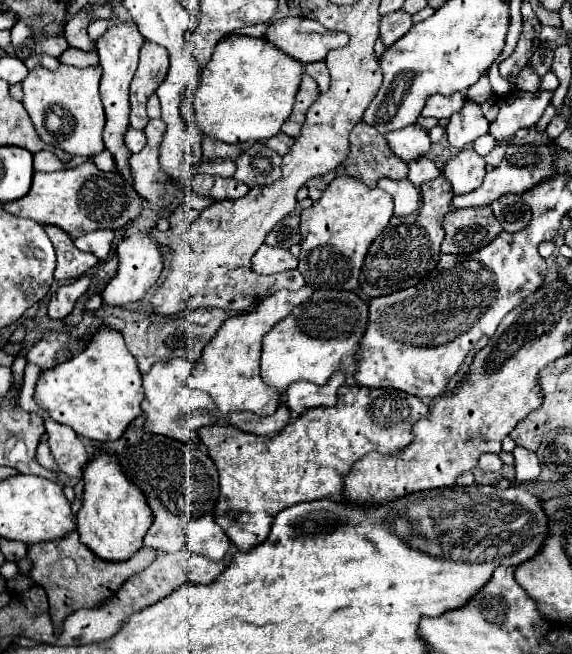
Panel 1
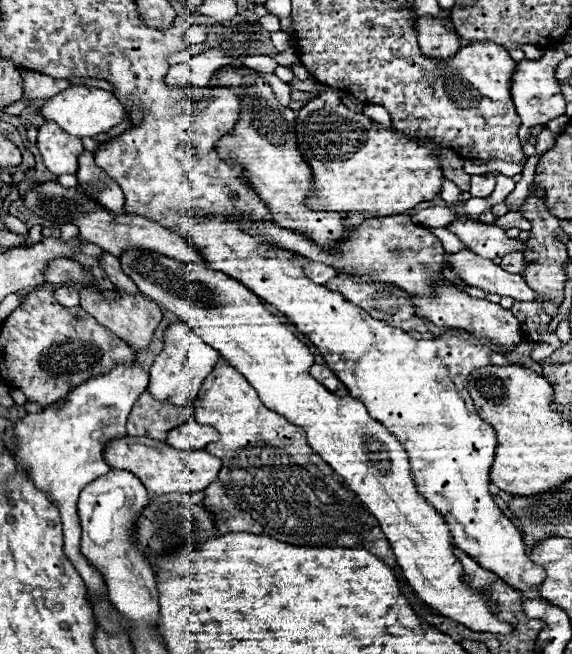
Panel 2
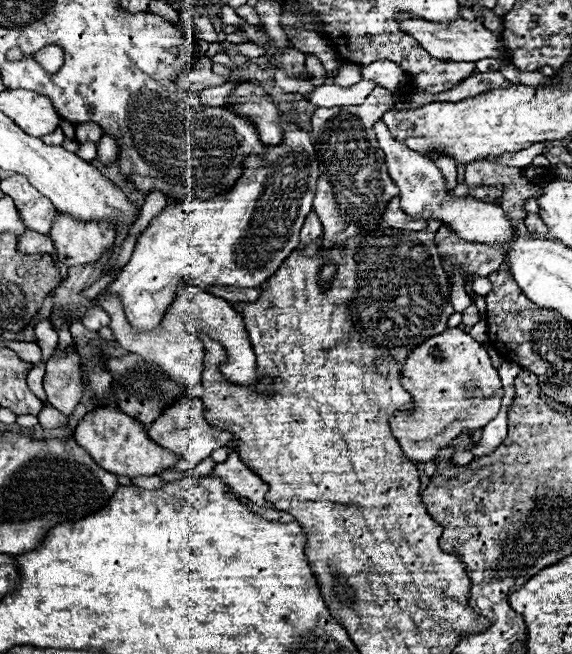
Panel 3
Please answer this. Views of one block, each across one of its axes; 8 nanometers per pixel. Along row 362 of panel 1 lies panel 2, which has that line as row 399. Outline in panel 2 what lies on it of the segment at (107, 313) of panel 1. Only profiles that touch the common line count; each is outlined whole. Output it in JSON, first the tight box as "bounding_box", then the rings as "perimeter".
{"bounding_box":[126,392,194,442],"perimeter":[[[144,392],[136,400],[128,416],[126,430],[128,436],[148,436],[152,440],[164,442],[166,434],[172,428],[178,428],[192,418],[194,418],[194,400],[190,400],[186,408],[178,408],[168,402],[158,402],[150,396],[150,392]]]}

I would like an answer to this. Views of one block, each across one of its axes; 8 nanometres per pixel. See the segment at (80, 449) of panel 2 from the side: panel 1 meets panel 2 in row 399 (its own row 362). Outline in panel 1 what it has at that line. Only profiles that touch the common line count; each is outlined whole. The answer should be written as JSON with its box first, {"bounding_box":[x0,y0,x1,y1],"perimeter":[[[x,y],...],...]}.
{"bounding_box":[34,328,142,440],"perimeter":[[[110,328],[92,336],[86,350],[68,362],[40,374],[34,400],[58,424],[70,426],[78,436],[90,440],[118,440],[126,426],[142,414],[142,374],[136,358],[128,352],[122,334]]]}

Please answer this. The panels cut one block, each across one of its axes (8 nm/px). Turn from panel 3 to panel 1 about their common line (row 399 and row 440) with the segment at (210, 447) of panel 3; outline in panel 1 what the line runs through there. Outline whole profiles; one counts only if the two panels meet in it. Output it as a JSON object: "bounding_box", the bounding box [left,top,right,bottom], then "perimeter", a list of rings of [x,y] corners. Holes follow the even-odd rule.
{"bounding_box":[142,358,218,444],"perimeter":[[[170,358],[170,360],[160,360],[142,376],[142,388],[144,388],[144,402],[142,410],[146,414],[146,432],[170,436],[174,440],[186,442],[186,444],[198,444],[198,428],[212,424],[212,416],[218,416],[214,412],[214,404],[210,402],[210,396],[200,390],[186,388],[186,380],[192,372],[194,364],[186,358]],[[196,410],[210,410],[210,416],[190,416],[190,412]]]}

